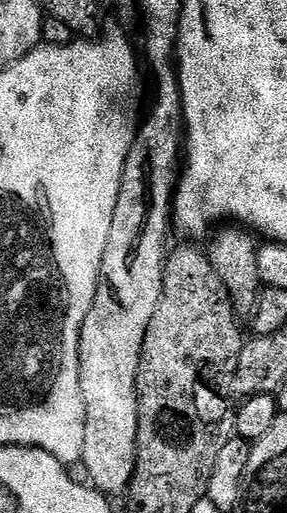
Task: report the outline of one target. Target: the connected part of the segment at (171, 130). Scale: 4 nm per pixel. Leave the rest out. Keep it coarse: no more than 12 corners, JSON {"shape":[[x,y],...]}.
{"shape":[[175,52],[126,158],[78,342],[81,463],[121,496],[184,155]]}

